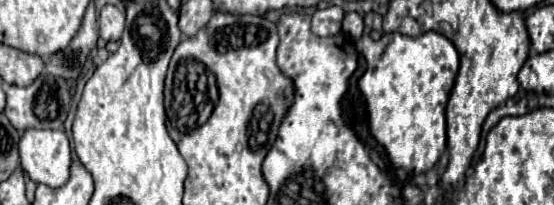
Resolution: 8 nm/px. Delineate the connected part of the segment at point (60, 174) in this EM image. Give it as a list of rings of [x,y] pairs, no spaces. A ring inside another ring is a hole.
[[[28,129],[20,139],[20,163],[34,183],[62,187],[68,181],[70,143],[64,131]]]

